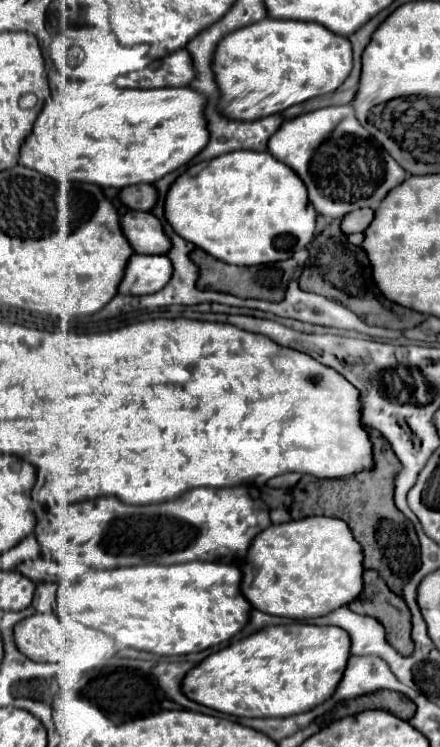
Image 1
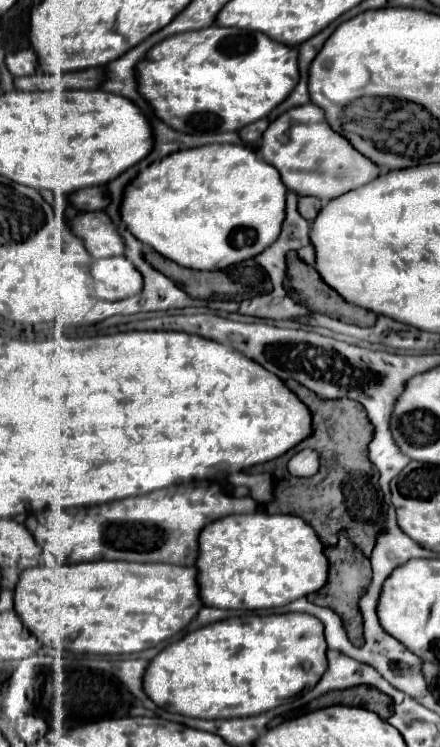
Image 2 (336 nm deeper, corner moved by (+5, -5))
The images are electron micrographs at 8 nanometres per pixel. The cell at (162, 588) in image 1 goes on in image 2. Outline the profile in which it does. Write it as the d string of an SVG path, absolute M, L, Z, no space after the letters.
M122 560L26 568L14 588L14 612L44 646L76 654L132 654L174 636L196 616L202 608L196 574L195 565L138 564Z

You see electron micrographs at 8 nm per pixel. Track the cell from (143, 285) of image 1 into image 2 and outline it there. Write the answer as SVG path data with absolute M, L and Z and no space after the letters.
M124 254L94 260L94 264L92 258L88 267L88 288L100 300L124 300L142 290L142 274Z

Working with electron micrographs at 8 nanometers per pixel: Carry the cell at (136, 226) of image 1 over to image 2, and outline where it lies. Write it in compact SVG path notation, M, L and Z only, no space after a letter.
M80 212L68 226L84 242L92 258L120 256L124 252L124 242L106 212Z

